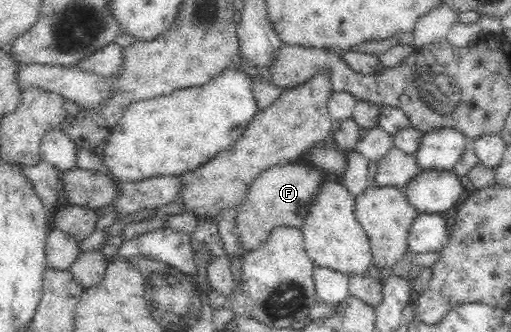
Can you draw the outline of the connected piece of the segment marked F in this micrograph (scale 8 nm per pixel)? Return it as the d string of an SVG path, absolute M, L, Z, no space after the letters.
M307 161L276 165L260 173L250 185L246 196L238 206L236 214L236 235L246 250L260 247L276 227L288 226L300 229L316 190L322 182L331 179L328 172L320 167L312 168Z

